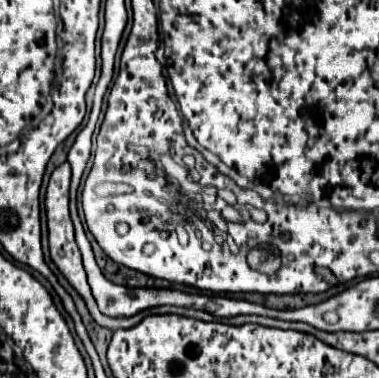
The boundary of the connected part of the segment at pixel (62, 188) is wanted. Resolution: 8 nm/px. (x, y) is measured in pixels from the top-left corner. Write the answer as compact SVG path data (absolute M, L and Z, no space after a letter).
M69 162L61 164L55 168L55 172L51 174L51 180L49 180L49 186L47 186L47 198L45 198L45 208L47 208L47 226L49 226L49 250L51 250L51 258L53 262L57 264L57 268L65 274L65 278L71 282L71 286L83 296L83 300L87 302L87 308L93 316L93 320L99 324L99 326L105 326L109 330L117 330L117 328L133 328L137 326L145 316L149 314L179 314L179 316L189 316L189 318L197 318L197 320L203 320L203 322L225 322L225 324L243 324L241 316L231 316L227 320L219 320L217 316L209 314L209 312L203 312L203 310L189 310L189 308L175 308L175 306L159 306L159 308L149 308L149 310L143 310L131 318L111 318L111 316L105 316L99 312L97 308L97 302L89 290L89 282L87 282L87 274L85 274L85 268L83 268L83 262L81 262L81 252L75 244L75 234L73 234L73 222L69 218L69 182L71 182L71 166Z

